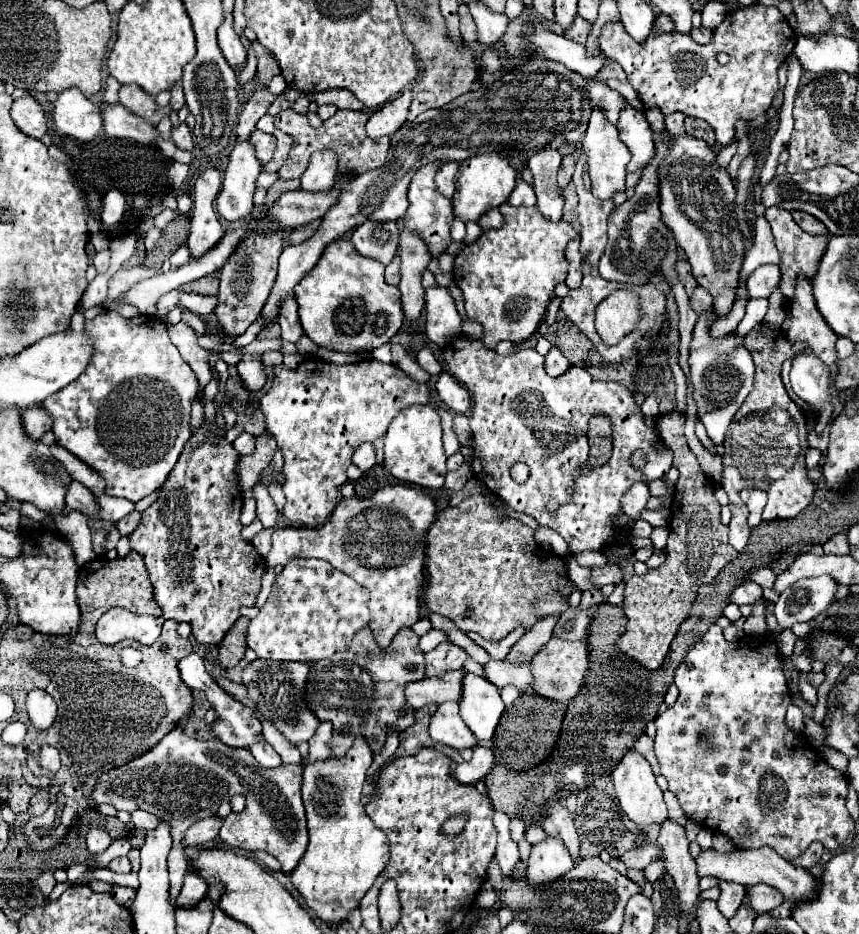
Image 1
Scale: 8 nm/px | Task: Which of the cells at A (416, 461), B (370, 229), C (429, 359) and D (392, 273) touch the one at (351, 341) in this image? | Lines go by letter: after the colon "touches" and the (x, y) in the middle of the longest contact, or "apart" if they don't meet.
A: apart
B: touches (365, 255)
C: apart
D: touches (386, 281)

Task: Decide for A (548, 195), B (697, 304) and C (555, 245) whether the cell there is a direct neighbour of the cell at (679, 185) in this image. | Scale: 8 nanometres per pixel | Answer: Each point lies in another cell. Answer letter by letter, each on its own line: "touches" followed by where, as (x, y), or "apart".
A: apart
B: touches (708, 293)
C: apart

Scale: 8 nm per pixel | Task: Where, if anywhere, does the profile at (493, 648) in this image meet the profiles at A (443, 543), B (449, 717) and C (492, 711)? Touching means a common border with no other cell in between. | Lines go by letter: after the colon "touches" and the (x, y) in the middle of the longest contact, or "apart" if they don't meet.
A: touches (497, 639)
B: apart
C: apart

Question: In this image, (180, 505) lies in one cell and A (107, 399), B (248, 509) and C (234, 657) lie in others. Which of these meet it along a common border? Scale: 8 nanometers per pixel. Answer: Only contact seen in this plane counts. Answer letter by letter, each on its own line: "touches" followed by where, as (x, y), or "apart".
A: touches (176, 462)
B: touches (240, 511)
C: touches (228, 630)

